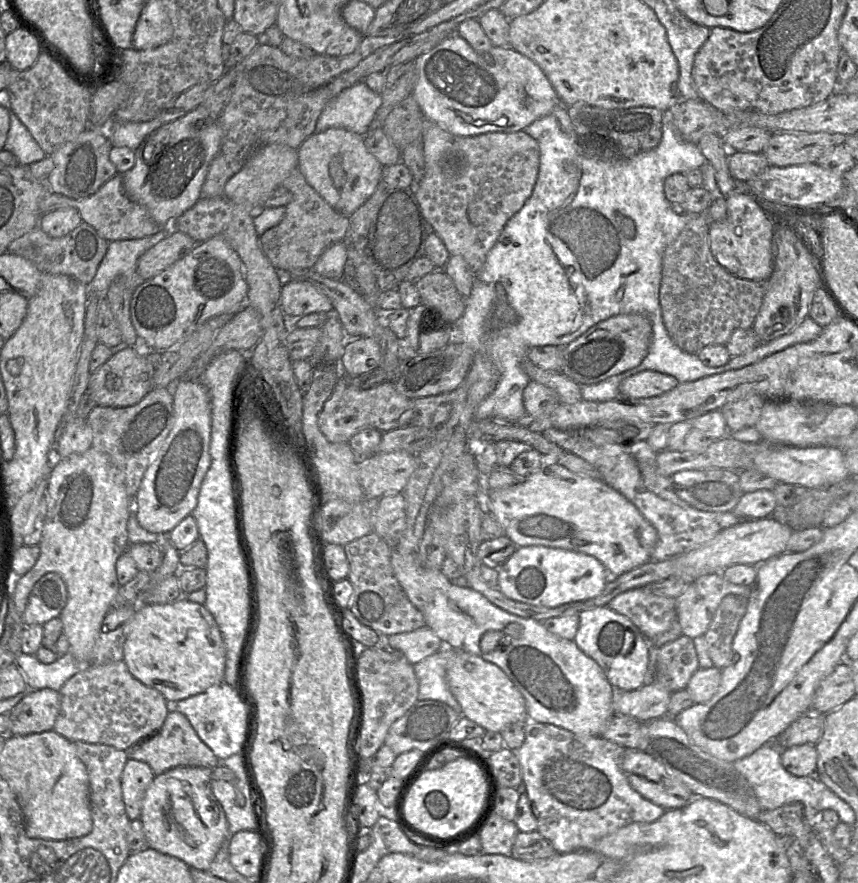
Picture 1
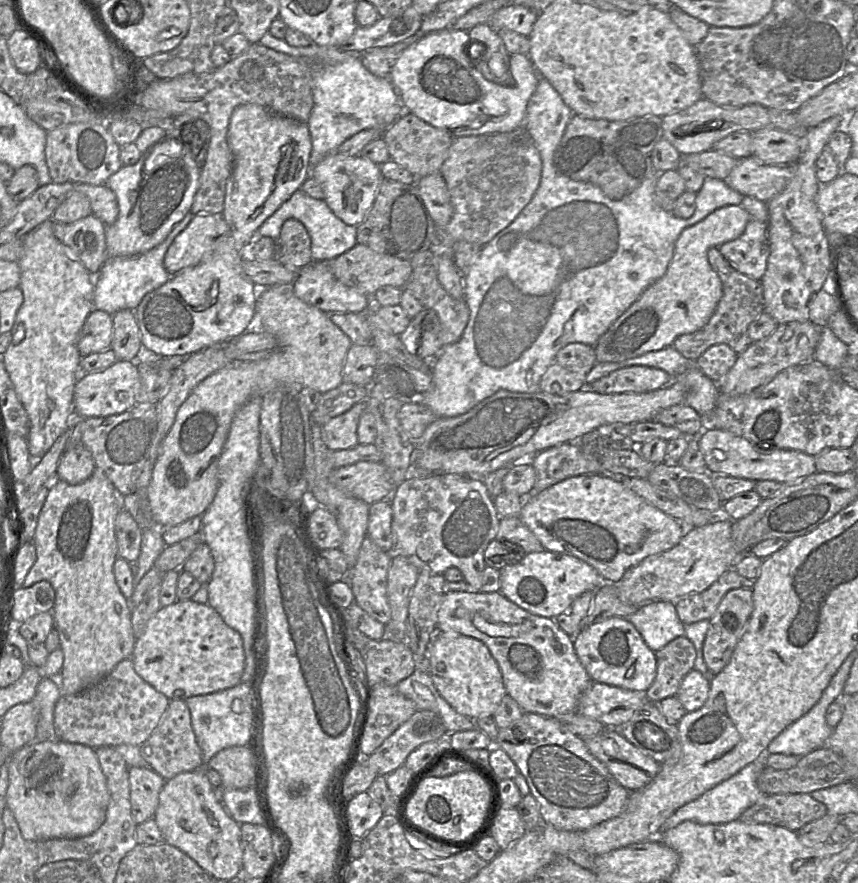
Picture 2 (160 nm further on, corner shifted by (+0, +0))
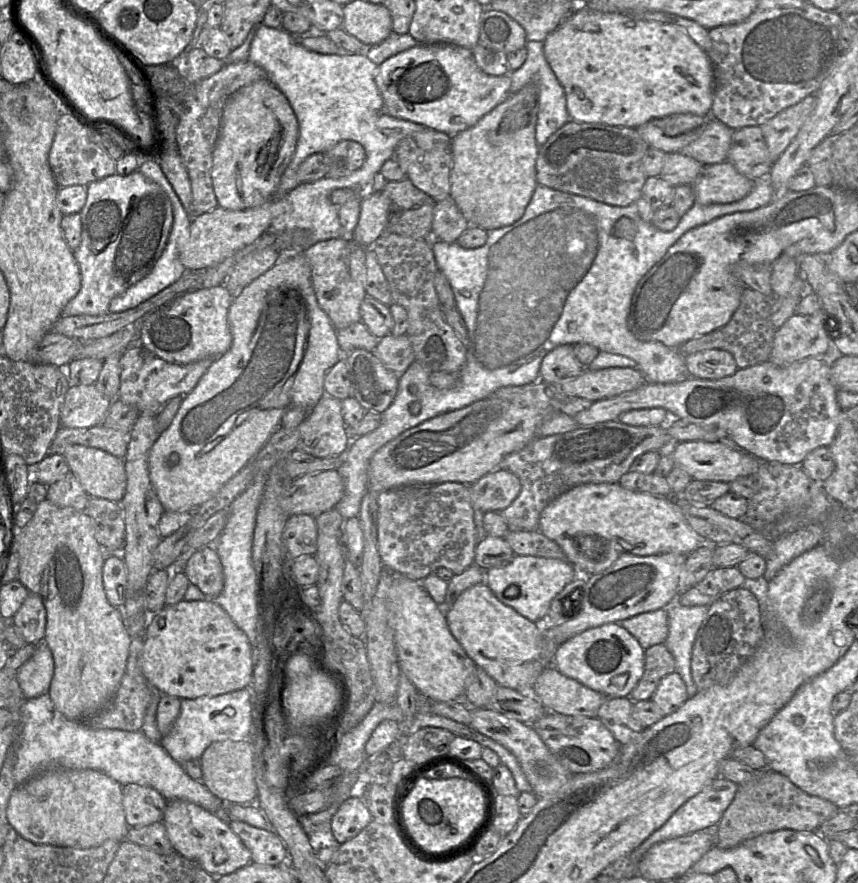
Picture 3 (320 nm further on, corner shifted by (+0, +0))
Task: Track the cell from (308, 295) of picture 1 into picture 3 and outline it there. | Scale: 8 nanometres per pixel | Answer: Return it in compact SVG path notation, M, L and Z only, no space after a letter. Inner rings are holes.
M334 238L317 242L303 252L311 265L311 281L318 304L336 330L361 320L361 303L366 296L365 250L354 240Z

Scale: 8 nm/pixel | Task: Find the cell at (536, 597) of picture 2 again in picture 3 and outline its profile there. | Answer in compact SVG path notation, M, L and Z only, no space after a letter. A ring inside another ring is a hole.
M514 555L508 564L489 568L484 583L501 603L542 625L554 597L578 575L588 576L567 560Z

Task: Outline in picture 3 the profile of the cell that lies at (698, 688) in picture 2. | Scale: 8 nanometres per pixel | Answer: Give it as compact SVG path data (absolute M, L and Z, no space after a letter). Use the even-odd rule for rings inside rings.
M673 672L661 679L650 700L660 708L664 717L674 713L688 699L683 679L678 673Z

